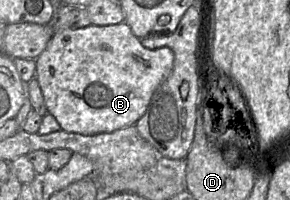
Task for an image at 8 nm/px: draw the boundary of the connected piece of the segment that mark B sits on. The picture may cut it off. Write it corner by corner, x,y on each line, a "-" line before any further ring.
127,23
56,30
35,59
36,75
47,111
66,132
82,135
109,133
135,123
144,115
157,87
169,76
175,55
172,49
142,46

